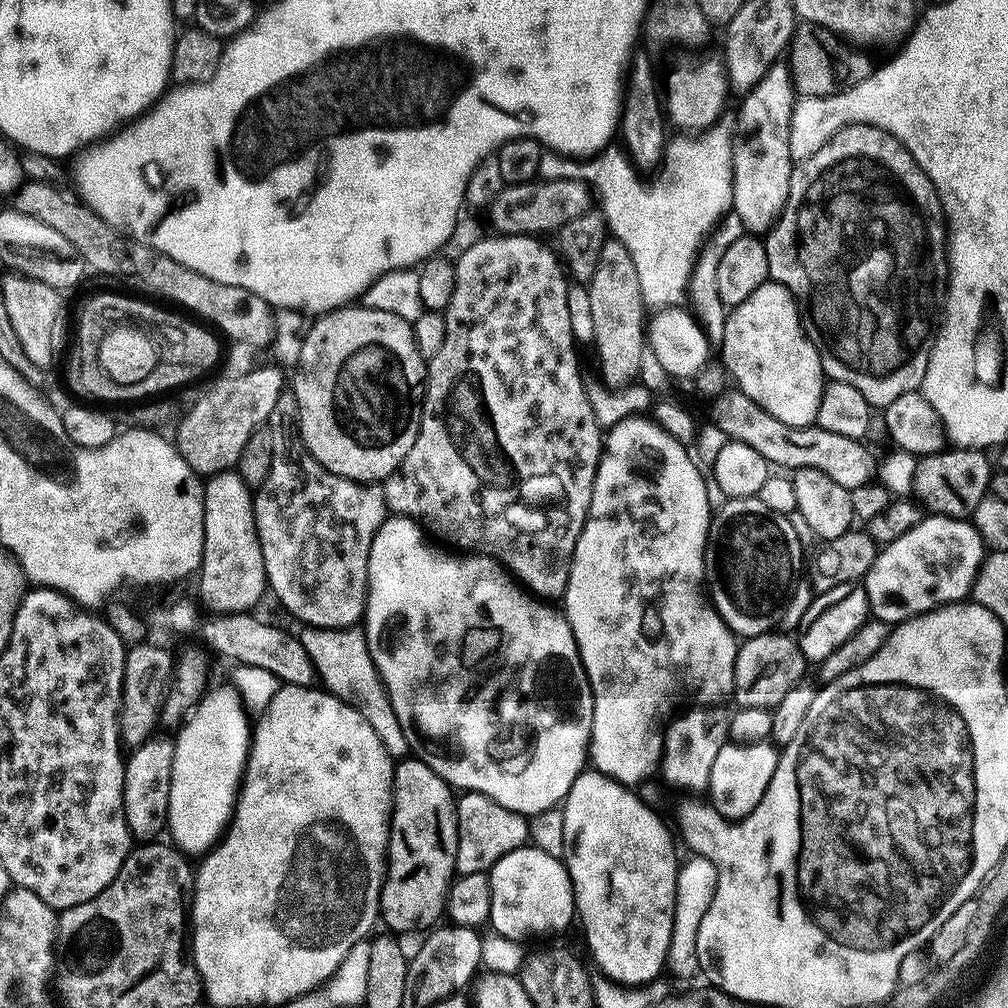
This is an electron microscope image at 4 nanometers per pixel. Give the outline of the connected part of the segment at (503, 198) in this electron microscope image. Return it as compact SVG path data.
M561 178L505 185L503 191L488 207L492 230L497 235L537 235L555 233L566 222L578 218L593 207L594 196L589 187L578 178Z

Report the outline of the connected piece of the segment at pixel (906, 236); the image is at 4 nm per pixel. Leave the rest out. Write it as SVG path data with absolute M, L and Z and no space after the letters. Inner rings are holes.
M848 124L838 130L810 158L799 161L792 169L790 178L790 194L786 198L784 208L776 223L768 229L763 237L766 250L767 265L771 283L780 284L796 299L796 308L800 312L800 326L808 335L808 341L818 350L818 358L822 362L822 370L828 380L846 382L846 386L854 386L854 390L862 393L862 398L871 404L873 409L883 410L894 398L902 398L902 394L917 391L924 381L926 366L930 362L932 347L936 334L944 318L944 306L948 303L948 277L950 261L950 233L946 227L944 207L940 204L938 194L930 182L930 178L914 162L914 158L886 130L875 128L869 124Z

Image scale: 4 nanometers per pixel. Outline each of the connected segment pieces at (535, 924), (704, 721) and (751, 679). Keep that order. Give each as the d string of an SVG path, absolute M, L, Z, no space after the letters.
M527 844L500 858L488 873L491 882L489 925L501 939L524 942L536 934L560 932L571 920L573 923L576 915L572 880L560 858Z
M700 706L689 712L681 711L675 719L664 728L664 751L658 765L659 775L664 775L668 784L676 788L689 788L692 792L703 793L710 782L710 770L714 766L714 758L718 758L718 750L729 739L729 713L716 706Z
M773 630L747 637L736 649L732 683L734 697L736 696L737 700L735 703L742 708L769 709L782 702L782 698L786 698L788 691L805 679L804 667L806 661L800 649L800 641L795 635Z

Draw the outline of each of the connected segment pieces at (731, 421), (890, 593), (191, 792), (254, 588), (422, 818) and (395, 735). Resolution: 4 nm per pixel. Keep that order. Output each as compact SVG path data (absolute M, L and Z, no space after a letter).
M739 390L727 391L717 402L716 422L726 434L725 437L753 446L773 467L780 466L782 468L779 469L790 472L800 468L822 470L826 478L834 478L838 486L849 490L873 479L874 460L872 464L867 443L846 438L842 434L830 434L830 430L822 430L816 424L807 427L787 426Z
M939 514L925 515L918 526L914 526L914 530L906 530L902 538L894 538L894 542L883 545L877 551L874 566L870 566L870 570L864 575L862 583L868 595L871 615L875 619L884 620L889 626L895 626L933 612L943 605L963 601L971 593L972 584L976 581L976 571L985 555L984 539L967 519Z
M220 688L217 692L210 693L208 697L205 695L187 717L188 725L180 733L175 733L176 749L170 782L167 831L172 832L171 843L189 857L203 857L219 841L235 813L238 789L244 774L244 766L248 763L250 747L250 720L248 724L243 710L245 711L237 693L235 696L234 693Z
M235 470L217 472L207 477L204 484L204 557L200 560L198 577L200 576L200 596L204 604L216 614L230 612L251 613L252 608L268 588L268 575L260 549L260 539L256 533L256 519L252 509L254 492L244 483Z
M404 758L395 765L392 777L392 823L388 834L388 855L386 857L386 871L384 873L384 883L380 889L380 914L379 919L393 933L412 932L415 928L428 930L437 923L439 916L445 915L444 902L448 899L448 887L452 884L454 873L456 872L456 806L454 803L453 789L443 778L430 766L426 766L419 758Z
M359 627L350 628L310 628L303 629L304 649L310 658L315 675L320 676L323 687L339 700L347 700L359 706L364 717L374 726L382 746L393 758L404 758L409 755L408 739L402 734L402 726L398 722L398 714L394 714L394 706L384 689L384 679L368 649L367 635Z

